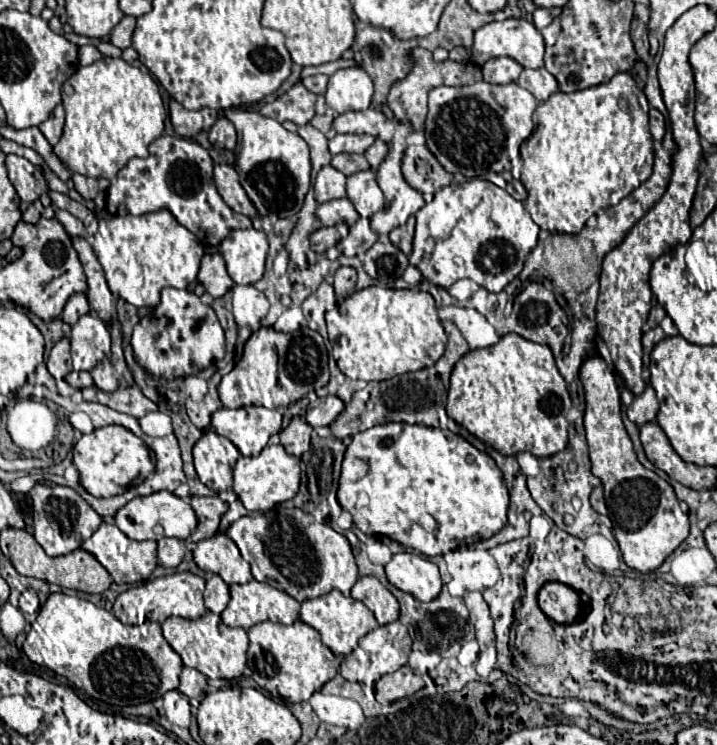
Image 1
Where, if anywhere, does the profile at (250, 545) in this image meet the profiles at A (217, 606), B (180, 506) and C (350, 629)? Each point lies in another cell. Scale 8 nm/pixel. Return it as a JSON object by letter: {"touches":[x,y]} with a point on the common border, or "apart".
{"A":"apart","B":"apart","C":{"touches":[325,594]}}

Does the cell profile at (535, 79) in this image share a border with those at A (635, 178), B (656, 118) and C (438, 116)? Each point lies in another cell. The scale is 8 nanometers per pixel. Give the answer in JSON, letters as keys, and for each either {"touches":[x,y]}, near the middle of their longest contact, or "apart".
{"A":{"touches":[548,97]},"B":"apart","C":{"touches":[528,90]}}

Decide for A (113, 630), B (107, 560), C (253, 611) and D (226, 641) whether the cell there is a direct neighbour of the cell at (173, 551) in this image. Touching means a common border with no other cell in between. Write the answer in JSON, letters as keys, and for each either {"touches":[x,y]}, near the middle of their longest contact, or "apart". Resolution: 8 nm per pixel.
{"A":"apart","B":{"touches":[156,552]},"C":"apart","D":"apart"}

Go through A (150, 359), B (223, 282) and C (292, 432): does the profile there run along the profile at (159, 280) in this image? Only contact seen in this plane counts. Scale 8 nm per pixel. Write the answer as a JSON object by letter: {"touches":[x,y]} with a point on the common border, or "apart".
{"A":{"touches":[165,288]},"B":{"touches":[199,266]},"C":"apart"}

